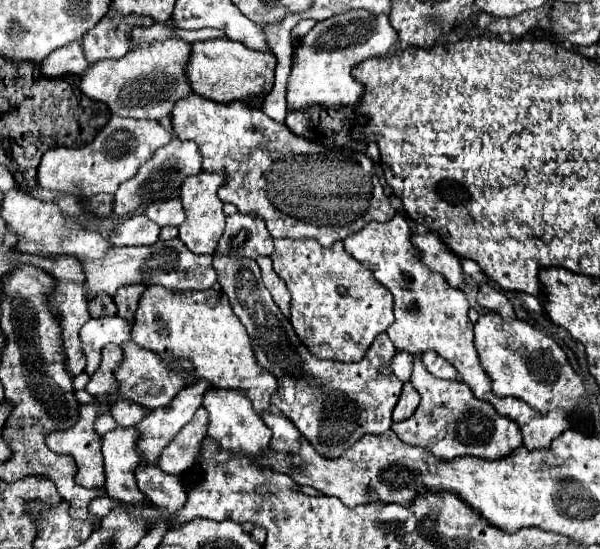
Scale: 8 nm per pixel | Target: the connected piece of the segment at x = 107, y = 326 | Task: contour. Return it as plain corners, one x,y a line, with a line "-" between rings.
119,316
89,320
89,322
81,328
83,352
85,352
85,356
87,356
87,368
85,368
85,372
87,372
89,376
99,368
101,348
103,348
105,344
123,346
125,342
129,342
129,340
131,340
131,328
133,328
133,324
131,324
129,320
119,318

